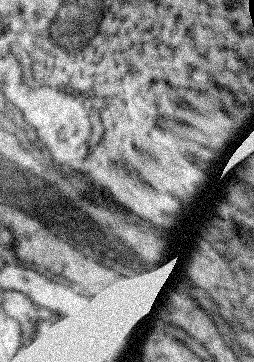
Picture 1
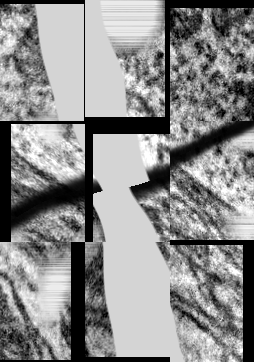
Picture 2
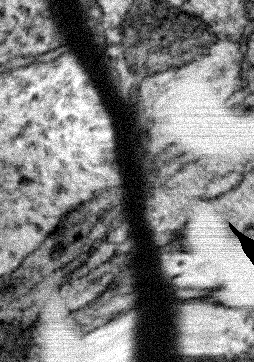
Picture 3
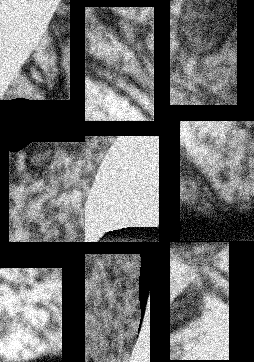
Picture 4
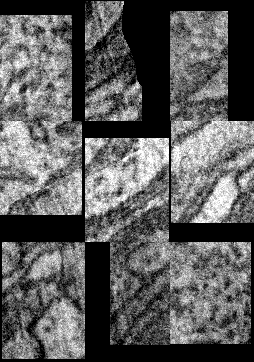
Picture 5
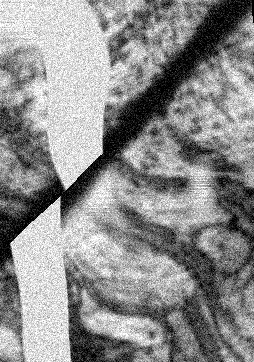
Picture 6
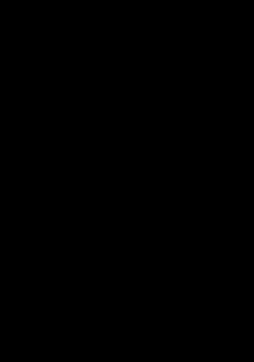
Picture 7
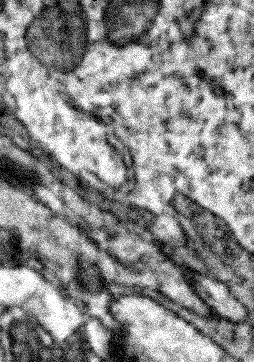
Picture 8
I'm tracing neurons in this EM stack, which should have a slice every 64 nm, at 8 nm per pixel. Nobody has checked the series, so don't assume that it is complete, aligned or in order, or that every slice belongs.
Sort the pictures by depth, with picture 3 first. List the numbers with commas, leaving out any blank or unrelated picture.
3, 8, 2, 4, 1, 5, 6

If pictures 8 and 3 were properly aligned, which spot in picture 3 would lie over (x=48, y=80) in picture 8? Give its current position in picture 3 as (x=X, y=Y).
(x=155, y=84)

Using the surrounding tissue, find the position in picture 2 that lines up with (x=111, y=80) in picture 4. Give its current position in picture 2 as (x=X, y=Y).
(x=195, y=321)

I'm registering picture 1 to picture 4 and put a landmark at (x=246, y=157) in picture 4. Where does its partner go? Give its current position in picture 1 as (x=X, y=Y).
(x=87, y=116)

